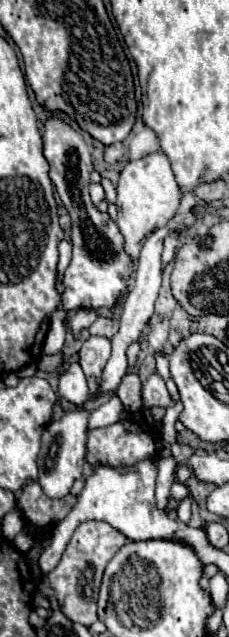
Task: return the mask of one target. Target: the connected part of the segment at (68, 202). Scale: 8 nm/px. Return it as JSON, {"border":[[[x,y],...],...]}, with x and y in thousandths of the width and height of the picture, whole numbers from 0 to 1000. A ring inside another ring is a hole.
{"border":[[[253,185],[192,195],[192,245],[218,257],[218,283],[314,342],[314,408],[279,424],[271,484],[306,487],[428,487],[533,480],[559,462],[559,443],[585,430],[585,411],[541,392],[541,370],[472,333],[437,333],[384,305],[393,270],[410,267],[402,248],[358,214]]]}

